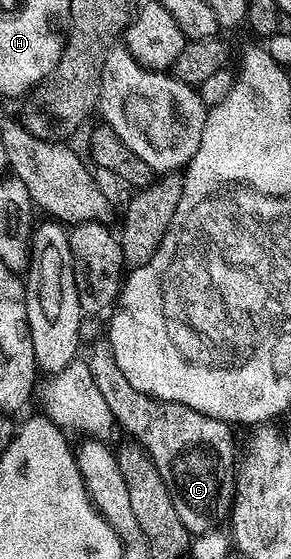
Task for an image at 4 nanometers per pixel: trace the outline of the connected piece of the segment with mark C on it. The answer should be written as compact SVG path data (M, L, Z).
M102 342L86 357L87 368L97 382L97 388L109 405L116 425L128 432L134 443L140 444L153 466L157 466L157 474L165 481L165 490L169 490L169 498L173 498L173 506L181 522L195 536L203 536L206 532L222 529L228 523L231 508L235 505L235 485L237 483L237 448L231 437L232 425L223 420L209 418L189 406L181 406L177 402L165 402L129 386L129 378L121 374L121 366L117 366L117 358L113 358L110 343Z

